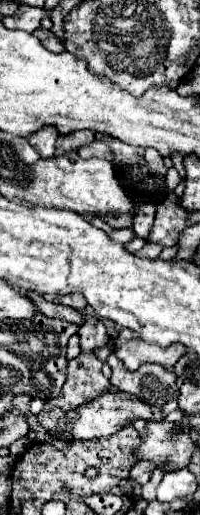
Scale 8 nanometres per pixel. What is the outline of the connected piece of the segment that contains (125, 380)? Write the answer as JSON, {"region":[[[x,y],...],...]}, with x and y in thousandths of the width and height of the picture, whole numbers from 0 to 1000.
{"region":[[[550,685],[530,705],[560,717],[560,748],[600,759],[670,763],[690,775],[740,779],[740,786],[810,790],[820,783],[890,771],[890,748],[870,720],[840,720],[790,709],[710,709],[680,720],[630,720],[620,705]]]}

